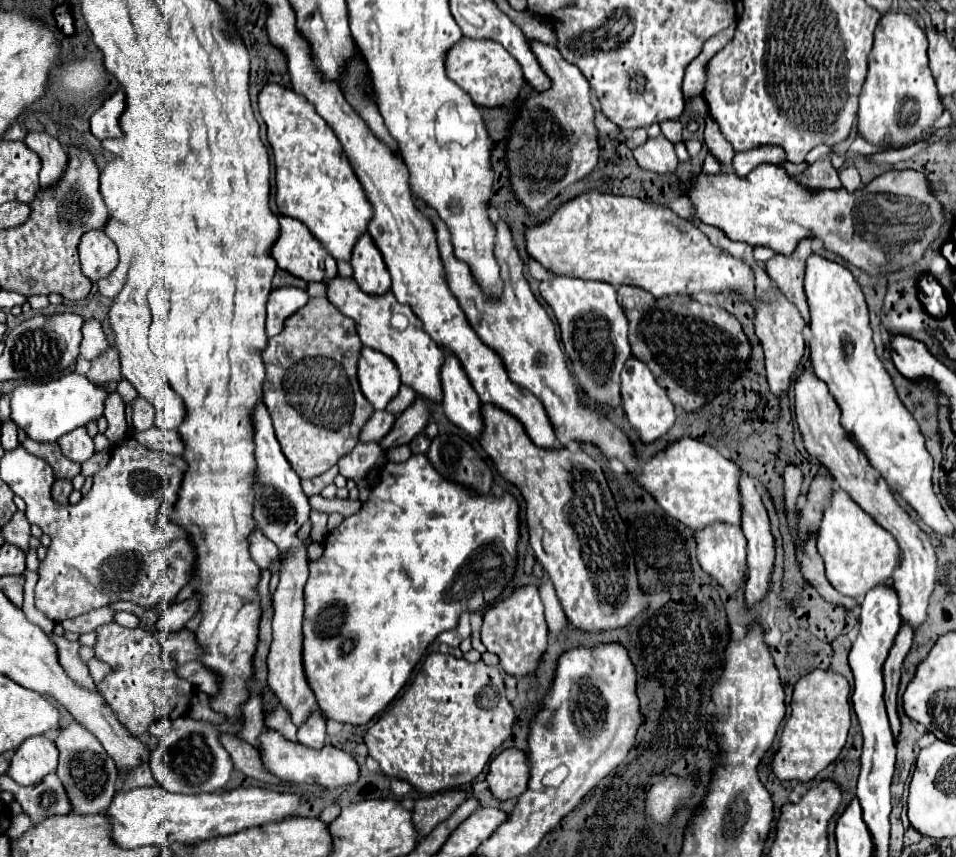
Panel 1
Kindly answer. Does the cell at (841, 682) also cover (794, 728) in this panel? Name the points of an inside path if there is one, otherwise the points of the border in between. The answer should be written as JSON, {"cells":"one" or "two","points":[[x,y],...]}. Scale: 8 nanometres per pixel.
{"cells":"one","points":[[838,689],[802,714]]}

